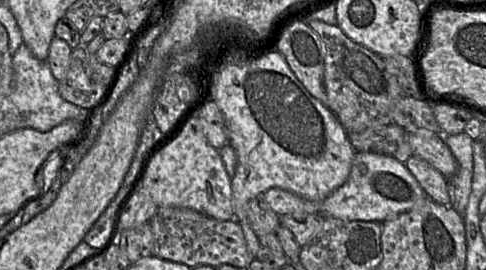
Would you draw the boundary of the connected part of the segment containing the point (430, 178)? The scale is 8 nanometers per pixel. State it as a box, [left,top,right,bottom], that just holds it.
[405,155,450,206]

